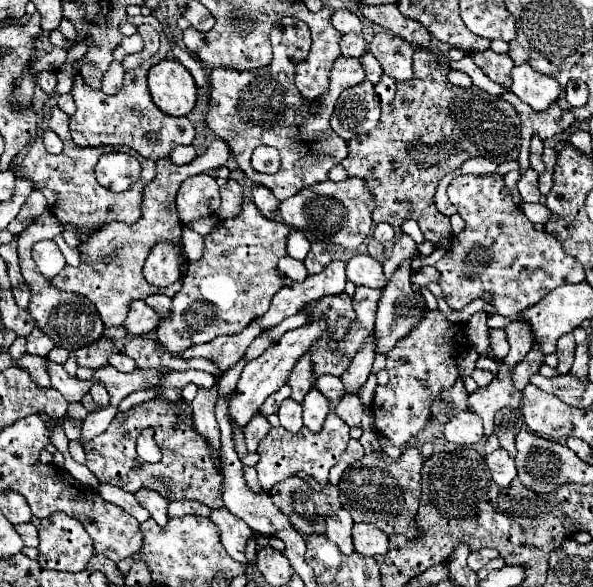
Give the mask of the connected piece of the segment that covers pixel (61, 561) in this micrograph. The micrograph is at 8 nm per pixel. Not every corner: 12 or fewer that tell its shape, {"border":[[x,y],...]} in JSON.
{"border":[[66,513],[38,525],[38,563],[82,571],[94,555]]}

